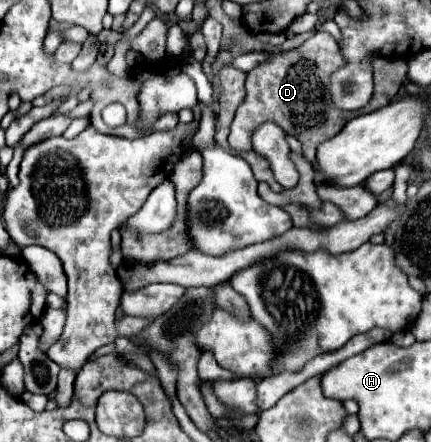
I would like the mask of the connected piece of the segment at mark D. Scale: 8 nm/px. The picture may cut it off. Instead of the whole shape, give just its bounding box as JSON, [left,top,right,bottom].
[228,30,350,168]

